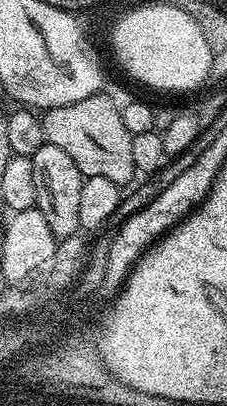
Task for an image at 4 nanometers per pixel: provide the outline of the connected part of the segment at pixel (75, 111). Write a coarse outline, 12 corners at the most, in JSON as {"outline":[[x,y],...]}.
{"outline":[[105,93],[41,115],[86,179],[128,185],[134,135]]}

